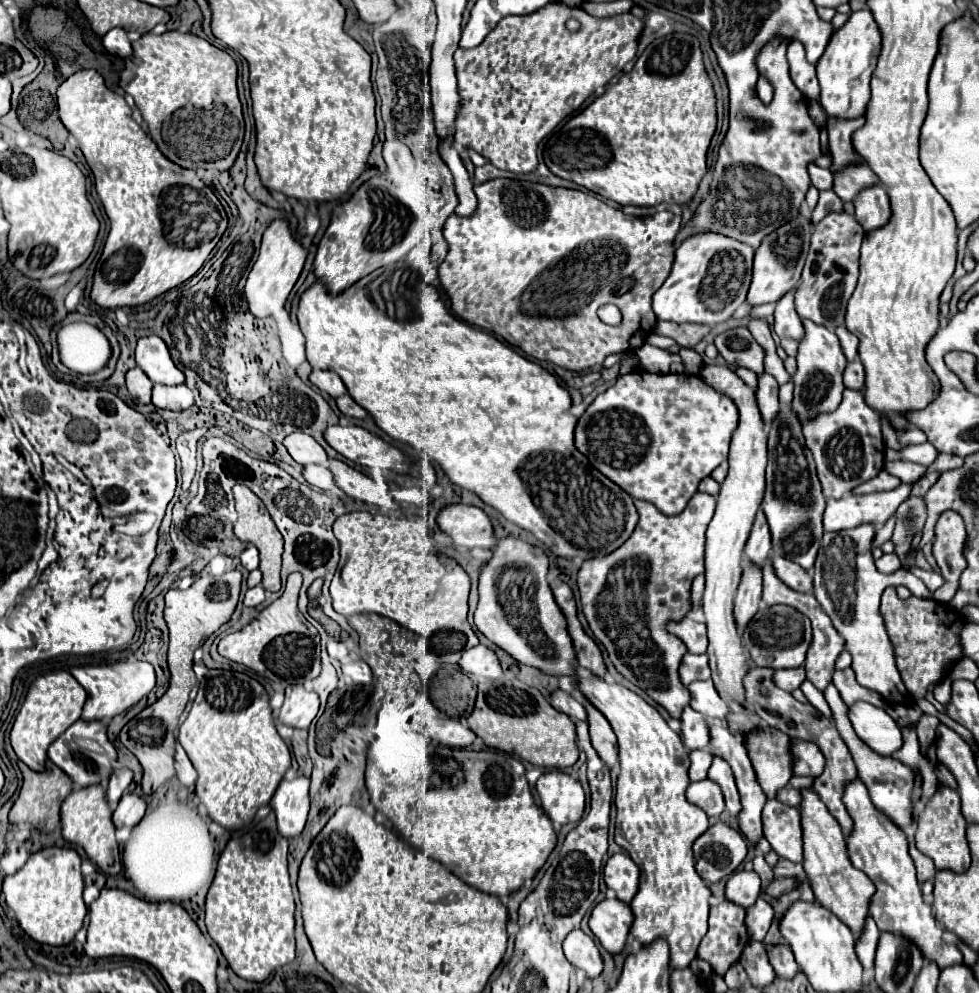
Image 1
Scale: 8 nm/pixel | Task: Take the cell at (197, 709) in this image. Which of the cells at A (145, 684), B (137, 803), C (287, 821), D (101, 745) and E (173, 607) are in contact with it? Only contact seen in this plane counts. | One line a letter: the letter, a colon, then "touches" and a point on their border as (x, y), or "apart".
A: apart
B: apart
C: touches (275, 790)
D: apart
E: touches (178, 729)

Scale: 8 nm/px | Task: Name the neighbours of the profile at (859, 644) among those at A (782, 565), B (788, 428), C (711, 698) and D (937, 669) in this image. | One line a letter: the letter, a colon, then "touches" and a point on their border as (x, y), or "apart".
A: touches (811, 581)
B: touches (817, 552)
C: apart
D: touches (889, 638)

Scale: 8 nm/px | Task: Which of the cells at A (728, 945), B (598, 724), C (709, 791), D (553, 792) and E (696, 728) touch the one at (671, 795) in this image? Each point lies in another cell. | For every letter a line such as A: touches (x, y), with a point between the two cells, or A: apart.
A: touches (706, 931)
B: touches (608, 724)
C: touches (692, 802)
D: apart
E: touches (682, 741)

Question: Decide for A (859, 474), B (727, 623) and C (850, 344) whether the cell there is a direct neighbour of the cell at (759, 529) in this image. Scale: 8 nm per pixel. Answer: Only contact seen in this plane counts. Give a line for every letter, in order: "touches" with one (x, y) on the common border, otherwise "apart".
A: apart
B: touches (749, 532)
C: apart

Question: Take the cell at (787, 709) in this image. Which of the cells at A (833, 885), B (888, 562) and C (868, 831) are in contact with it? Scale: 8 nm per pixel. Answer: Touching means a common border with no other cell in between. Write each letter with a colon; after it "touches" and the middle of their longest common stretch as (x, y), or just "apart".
A: touches (828, 810)
B: apart
C: touches (846, 807)

